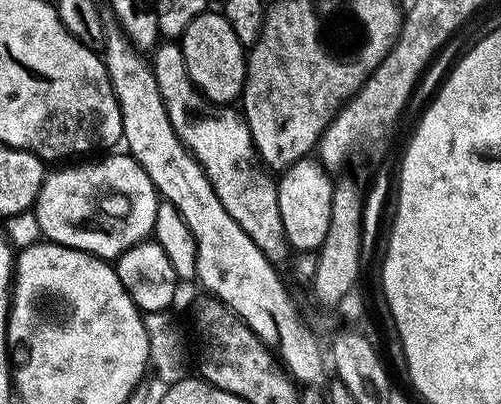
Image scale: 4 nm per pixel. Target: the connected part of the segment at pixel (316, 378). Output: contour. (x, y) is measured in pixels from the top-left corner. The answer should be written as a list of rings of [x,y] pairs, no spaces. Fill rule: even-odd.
[[[107,21],[103,25],[103,45],[101,58],[105,69],[109,73],[109,81],[113,85],[113,93],[119,102],[121,109],[121,125],[123,126],[122,142],[127,143],[126,150],[149,173],[149,181],[153,181],[156,191],[166,202],[177,209],[177,213],[185,221],[191,236],[195,238],[195,279],[208,292],[208,296],[214,297],[224,303],[227,308],[241,320],[256,337],[269,349],[273,349],[278,362],[285,368],[286,374],[296,384],[304,383],[307,387],[315,387],[322,384],[323,363],[325,367],[325,351],[319,348],[319,339],[311,332],[311,327],[299,316],[291,295],[287,292],[285,284],[279,280],[275,272],[276,264],[249,241],[249,233],[225,213],[225,205],[217,197],[209,177],[203,171],[203,166],[195,160],[194,155],[187,150],[187,146],[177,137],[173,125],[169,121],[169,113],[161,101],[161,93],[157,89],[157,77],[153,73],[150,62],[142,59],[140,48],[131,42],[130,37],[123,32],[118,22]]]

